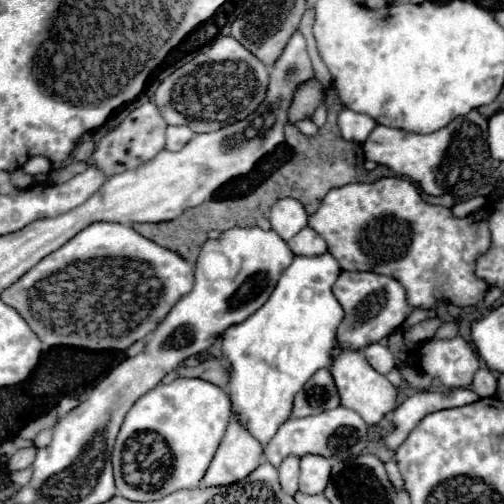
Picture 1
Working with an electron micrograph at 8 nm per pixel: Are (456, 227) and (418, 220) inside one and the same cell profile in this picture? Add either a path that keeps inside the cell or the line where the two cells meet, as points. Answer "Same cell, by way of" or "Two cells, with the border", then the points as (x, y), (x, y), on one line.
Same cell, by way of (438, 219)

